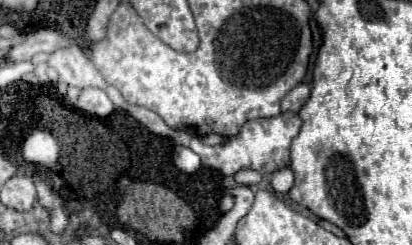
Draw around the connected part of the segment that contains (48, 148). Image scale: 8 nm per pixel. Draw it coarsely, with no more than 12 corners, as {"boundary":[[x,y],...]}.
{"boundary":[[33,129],[23,143],[29,163],[51,169],[59,157],[57,139]]}

